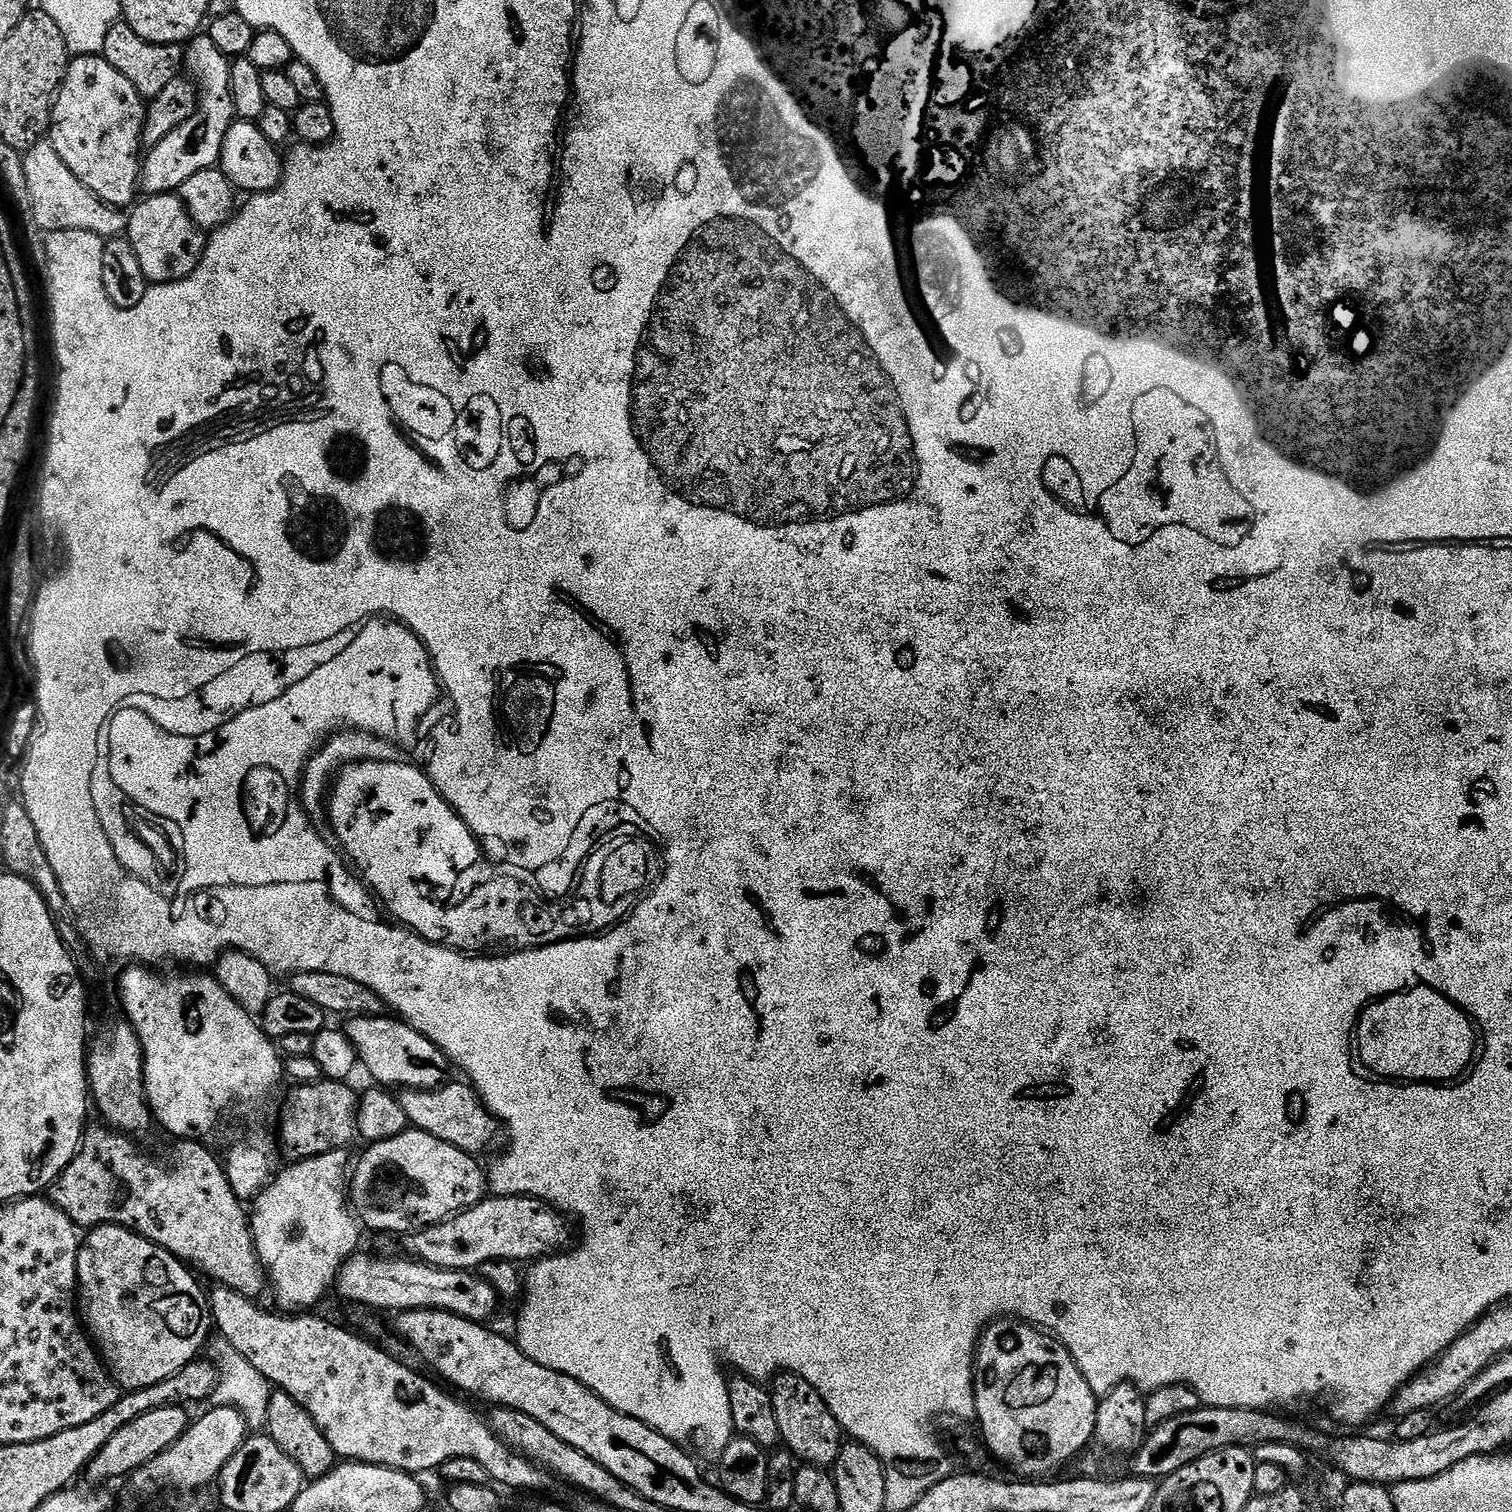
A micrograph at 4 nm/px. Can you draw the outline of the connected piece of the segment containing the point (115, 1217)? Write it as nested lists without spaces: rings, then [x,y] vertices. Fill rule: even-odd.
[[[107,1126],[99,1127],[89,1127],[85,1131],[80,1151],[73,1158],[72,1165],[61,1174],[54,1188],[57,1196],[55,1199],[66,1205],[67,1214],[77,1229],[91,1230],[101,1228],[103,1224],[128,1228],[154,1242],[159,1248],[165,1248],[171,1256],[183,1260],[185,1265],[191,1266],[201,1277],[209,1276],[216,1280],[212,1282],[219,1287],[229,1288],[249,1298],[260,1298],[256,1296],[266,1292],[266,1273],[256,1253],[249,1213],[234,1194],[221,1157],[219,1160],[210,1149],[203,1148],[203,1143],[184,1140],[177,1143],[180,1145],[172,1156],[172,1165],[167,1168],[154,1157],[147,1156],[132,1141],[135,1139],[131,1135]]]

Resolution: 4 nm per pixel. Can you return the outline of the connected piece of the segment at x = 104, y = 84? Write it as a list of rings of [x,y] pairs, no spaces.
[[[103,55],[77,56],[69,63],[68,73],[60,83],[60,90],[52,106],[52,126],[48,130],[47,139],[82,186],[92,191],[102,203],[113,208],[127,209],[137,199],[136,188],[138,192],[142,184],[145,111],[145,97],[132,85],[130,78],[118,74],[118,70],[114,70],[114,66],[110,66]]]

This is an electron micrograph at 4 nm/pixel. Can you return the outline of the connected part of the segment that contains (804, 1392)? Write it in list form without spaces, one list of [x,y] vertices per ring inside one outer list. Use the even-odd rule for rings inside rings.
[[[792,1372],[783,1373],[771,1381],[770,1391],[774,1402],[774,1414],[778,1417],[778,1430],[783,1447],[804,1464],[831,1469],[842,1447],[842,1429],[834,1414],[822,1402],[822,1394],[806,1382],[806,1378]]]

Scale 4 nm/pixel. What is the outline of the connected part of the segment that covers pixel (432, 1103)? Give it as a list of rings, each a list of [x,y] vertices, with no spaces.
[[[449,1082],[443,1088],[431,1088],[425,1092],[404,1090],[399,1093],[398,1099],[402,1110],[406,1110],[409,1125],[415,1131],[430,1134],[442,1142],[450,1142],[450,1146],[458,1146],[458,1150],[468,1152],[471,1156],[479,1157],[480,1152],[486,1151],[499,1136],[501,1139],[502,1125],[500,1121],[485,1108],[484,1103],[480,1101],[480,1097],[476,1094],[476,1089],[467,1082],[461,1082],[461,1084]]]

